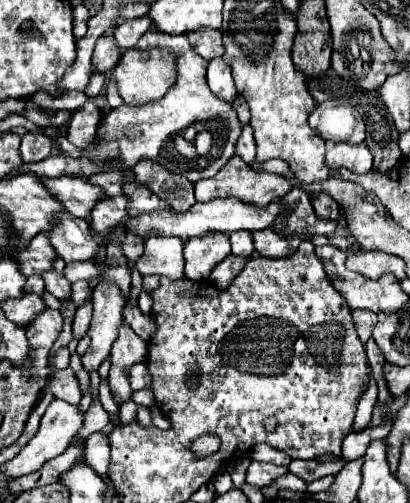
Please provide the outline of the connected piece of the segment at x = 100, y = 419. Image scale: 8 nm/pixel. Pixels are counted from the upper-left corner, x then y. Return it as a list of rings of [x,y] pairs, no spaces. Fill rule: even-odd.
[[[93,402],[91,408],[83,414],[83,426],[79,428],[79,432],[73,436],[71,444],[75,444],[79,438],[87,440],[93,432],[103,430],[109,424],[109,414],[103,410],[103,406],[99,402]]]

